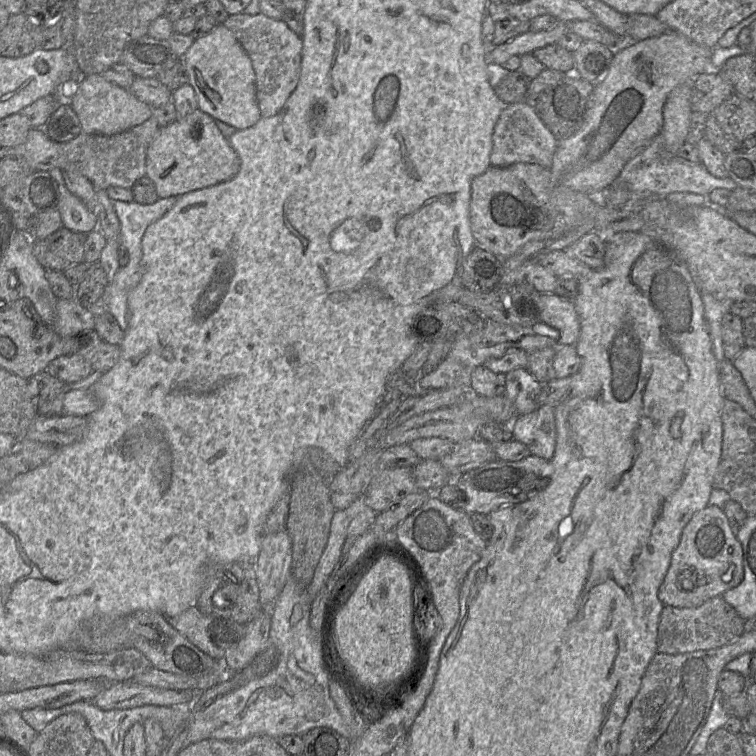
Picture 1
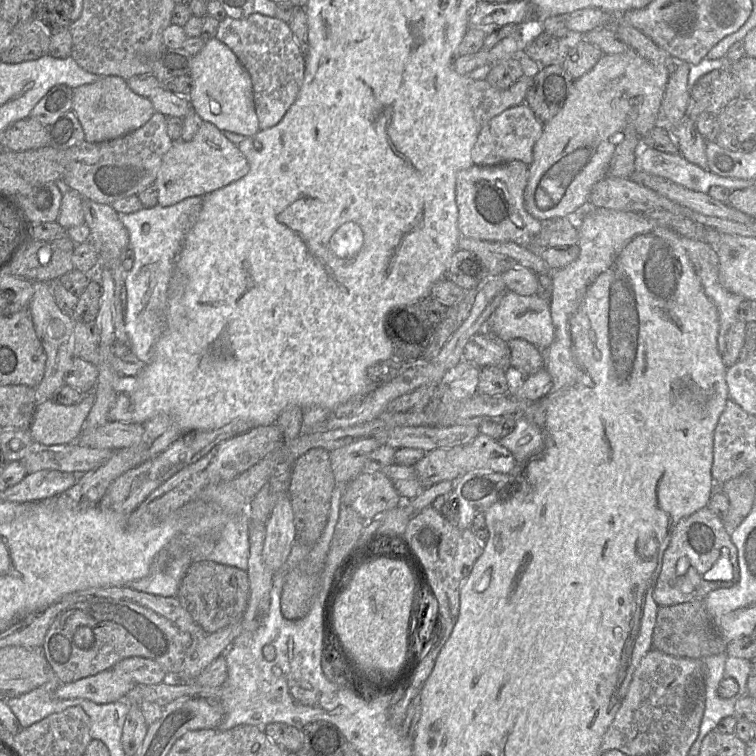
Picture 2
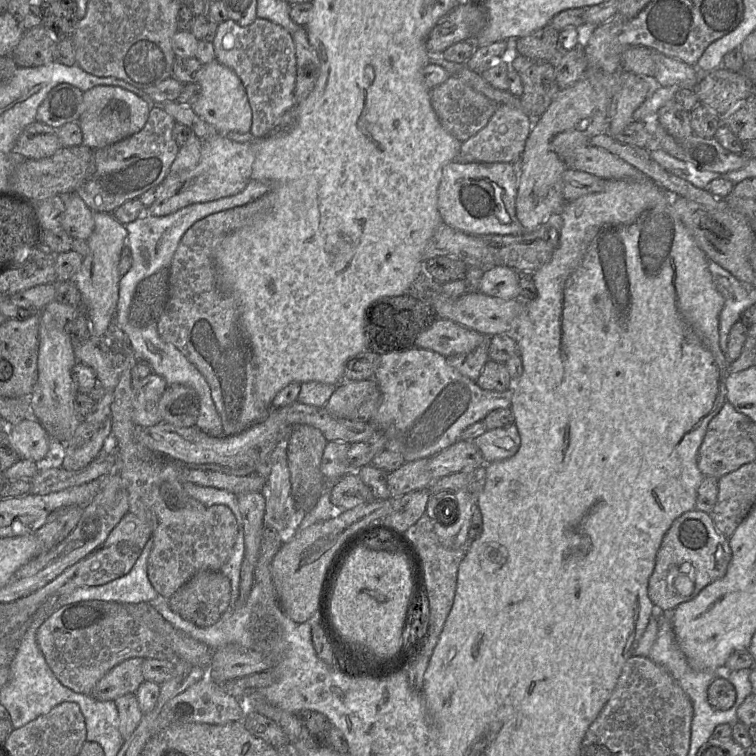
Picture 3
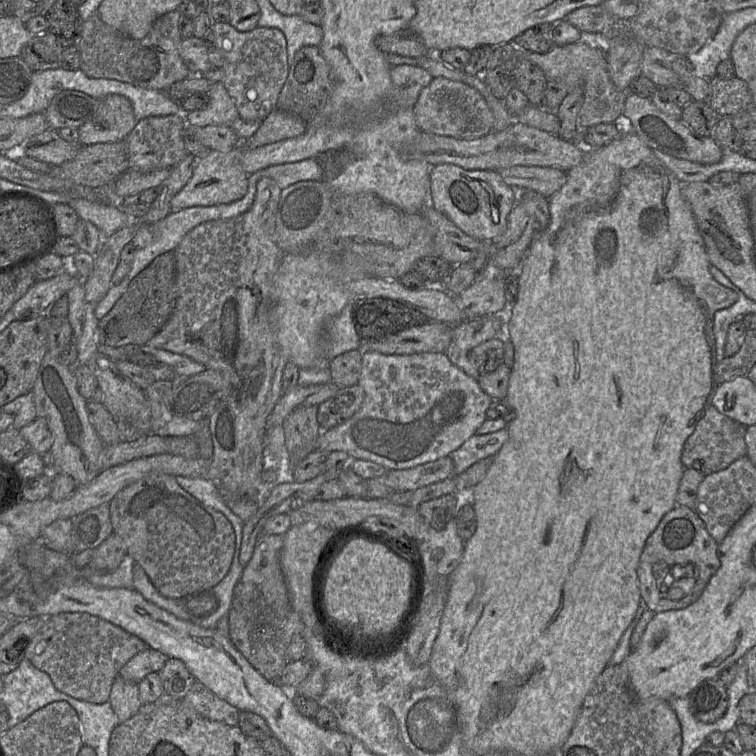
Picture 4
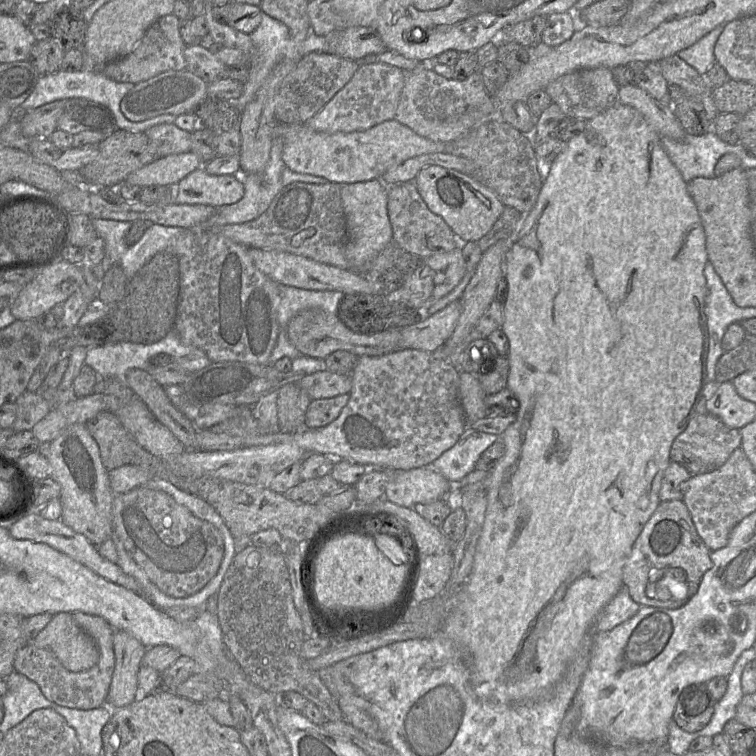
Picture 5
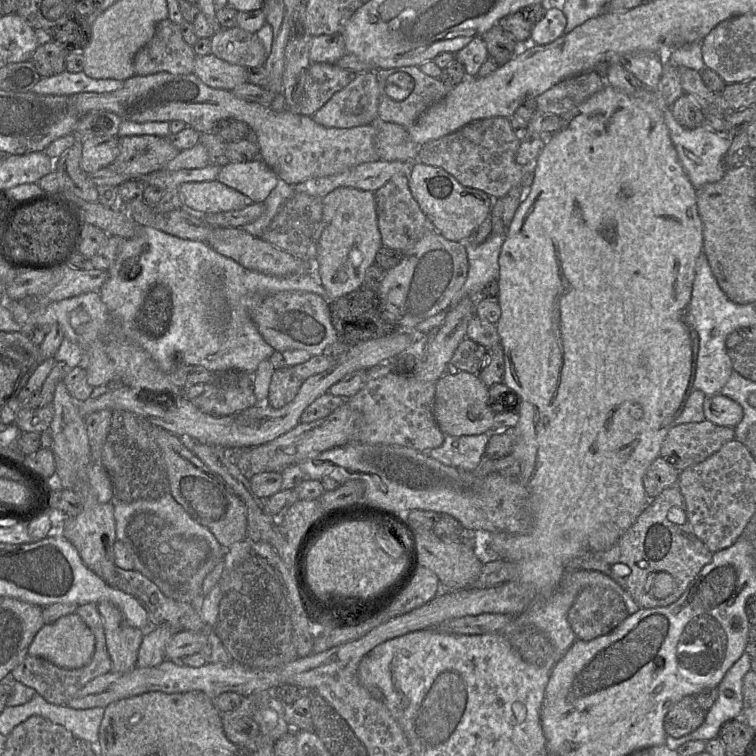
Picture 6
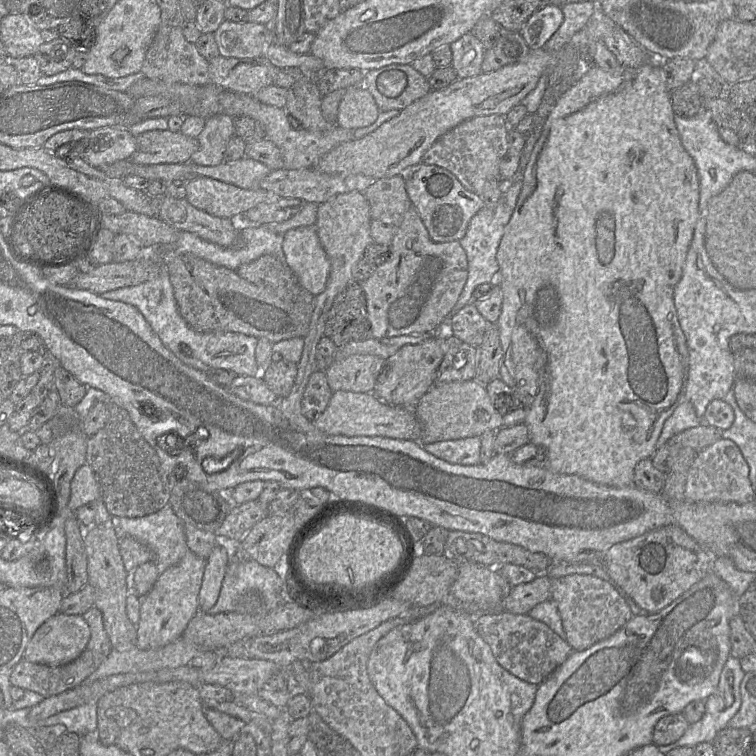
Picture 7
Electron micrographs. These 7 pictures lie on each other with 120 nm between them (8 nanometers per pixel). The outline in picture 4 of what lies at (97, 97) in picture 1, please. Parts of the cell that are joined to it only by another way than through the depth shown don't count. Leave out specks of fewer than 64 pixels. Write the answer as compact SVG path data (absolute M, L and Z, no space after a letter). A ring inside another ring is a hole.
M110 94L99 101L92 117L78 128L79 144L124 141L138 121L132 103L124 96Z

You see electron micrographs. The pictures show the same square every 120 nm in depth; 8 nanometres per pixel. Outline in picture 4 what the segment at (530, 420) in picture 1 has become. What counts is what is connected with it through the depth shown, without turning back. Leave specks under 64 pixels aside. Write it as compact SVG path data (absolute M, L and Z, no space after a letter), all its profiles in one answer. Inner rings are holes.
M507 428L493 433L471 436L448 455L454 463L454 475L460 475L480 460L495 457L508 438Z

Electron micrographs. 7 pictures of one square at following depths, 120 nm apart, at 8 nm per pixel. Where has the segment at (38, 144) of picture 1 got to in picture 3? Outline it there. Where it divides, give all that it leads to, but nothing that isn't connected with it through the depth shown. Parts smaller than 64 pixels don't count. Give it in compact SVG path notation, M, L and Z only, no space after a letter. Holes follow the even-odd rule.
M161 106L153 107L139 132L94 151L96 170L75 192L93 212L112 213L124 202L157 187L169 172L179 151L173 138L175 123L174 118Z

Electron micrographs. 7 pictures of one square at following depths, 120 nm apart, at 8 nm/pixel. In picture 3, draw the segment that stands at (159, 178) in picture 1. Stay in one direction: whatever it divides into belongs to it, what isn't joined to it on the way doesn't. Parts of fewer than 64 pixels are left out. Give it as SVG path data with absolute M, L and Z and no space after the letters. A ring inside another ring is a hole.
M219 133L202 140L201 155L197 165L179 173L170 173L157 186L154 202L144 213L153 216L169 215L193 203L218 200L241 192L248 184L257 151L257 140L239 143Z

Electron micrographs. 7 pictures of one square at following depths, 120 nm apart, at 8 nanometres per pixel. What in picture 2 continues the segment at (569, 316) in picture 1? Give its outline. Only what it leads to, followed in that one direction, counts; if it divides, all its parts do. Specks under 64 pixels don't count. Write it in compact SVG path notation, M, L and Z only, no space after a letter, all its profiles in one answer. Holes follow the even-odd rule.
M507 291L499 306L487 320L485 330L494 333L505 342L515 338L522 338L540 350L546 349L553 343L555 338L549 298L543 298L539 294L523 296Z

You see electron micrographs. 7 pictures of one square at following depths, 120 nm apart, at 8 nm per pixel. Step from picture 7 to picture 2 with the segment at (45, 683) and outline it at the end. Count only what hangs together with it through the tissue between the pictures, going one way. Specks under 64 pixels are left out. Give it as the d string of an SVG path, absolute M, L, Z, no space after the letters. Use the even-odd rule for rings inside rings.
M97 597L77 602L61 611L45 633L41 652L61 683L71 683L112 668L128 657L143 657L160 664L168 676L177 675L191 654L193 637L168 619L139 604L116 598Z

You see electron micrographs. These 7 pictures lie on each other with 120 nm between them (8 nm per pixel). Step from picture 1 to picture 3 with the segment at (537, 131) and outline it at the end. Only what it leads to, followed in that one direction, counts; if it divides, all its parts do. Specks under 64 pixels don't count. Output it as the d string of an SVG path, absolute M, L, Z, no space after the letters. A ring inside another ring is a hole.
M500 104L489 122L475 135L462 142L459 154L460 162L518 164L523 155L526 141L531 133L534 120L521 109Z

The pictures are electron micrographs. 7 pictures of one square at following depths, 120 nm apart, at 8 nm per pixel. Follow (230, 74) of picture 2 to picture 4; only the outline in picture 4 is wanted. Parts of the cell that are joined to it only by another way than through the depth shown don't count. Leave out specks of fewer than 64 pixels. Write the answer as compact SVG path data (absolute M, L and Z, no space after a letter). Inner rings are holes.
M222 82L212 83L207 94L209 96L208 106L205 109L185 114L185 123L198 127L231 126L239 118L239 113L224 84Z

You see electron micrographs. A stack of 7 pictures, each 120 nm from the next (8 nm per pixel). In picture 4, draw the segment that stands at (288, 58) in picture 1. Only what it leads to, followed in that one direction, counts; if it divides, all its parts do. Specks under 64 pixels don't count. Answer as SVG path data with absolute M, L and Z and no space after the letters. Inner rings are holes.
M214 22L211 25L214 32L214 47L221 53L224 64L223 84L235 103L239 118L244 121L263 121L276 109L279 94L289 74L287 59L287 42L284 33L277 28L256 27L252 31L240 32L229 23Z

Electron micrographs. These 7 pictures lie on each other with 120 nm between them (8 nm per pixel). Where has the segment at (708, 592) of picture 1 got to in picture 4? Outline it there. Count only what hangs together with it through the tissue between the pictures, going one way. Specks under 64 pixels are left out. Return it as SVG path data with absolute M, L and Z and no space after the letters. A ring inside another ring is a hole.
M682 505L675 506L647 538L640 557L637 576L642 606L656 614L683 609L694 603L720 567L718 545L707 531L704 522L692 509ZM680 572L694 574L695 585L689 593L673 584L676 574L679 575Z

